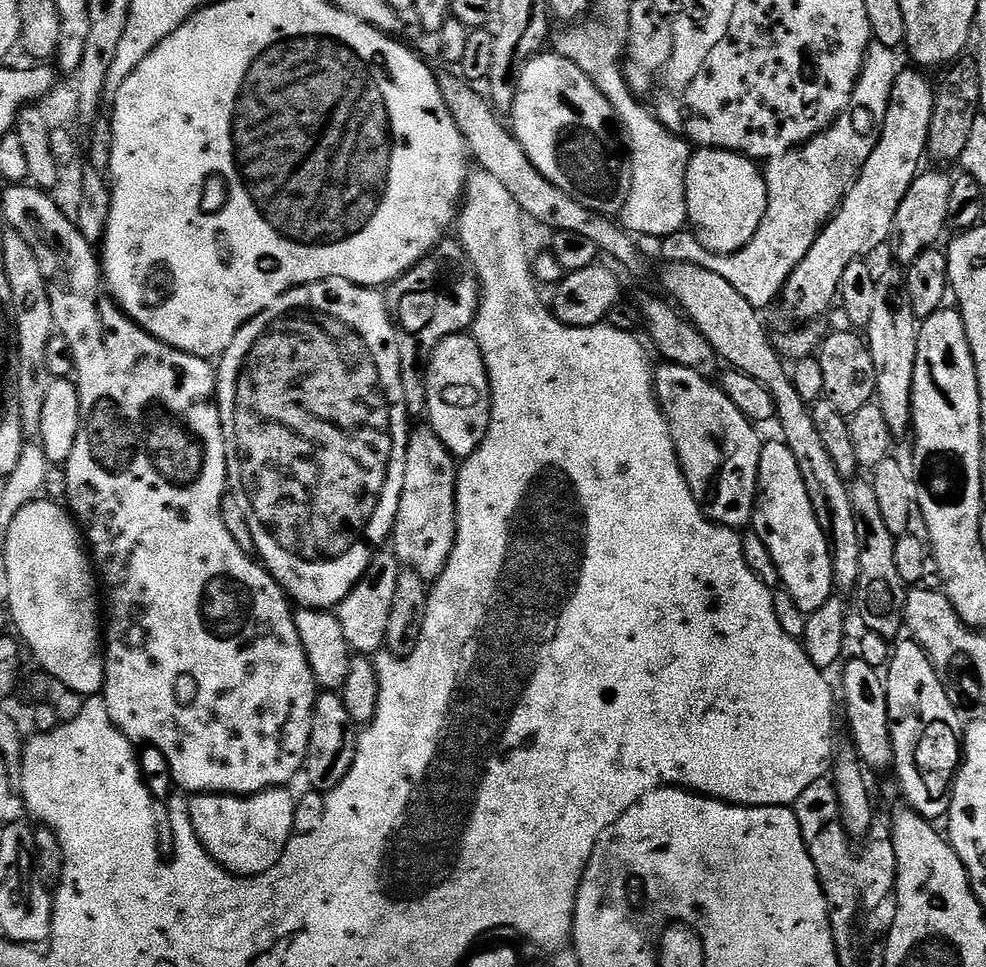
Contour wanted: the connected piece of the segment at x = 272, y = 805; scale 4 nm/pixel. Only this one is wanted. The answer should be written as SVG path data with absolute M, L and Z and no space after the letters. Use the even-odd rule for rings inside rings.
M281 786L267 788L264 792L254 792L251 796L202 792L193 795L186 807L202 846L227 872L233 872L235 876L260 876L280 861L284 847L294 835L292 827L296 824L296 804L288 791L287 787Z

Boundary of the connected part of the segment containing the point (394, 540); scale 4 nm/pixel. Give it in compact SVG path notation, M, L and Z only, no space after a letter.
M430 426L424 428L413 427L408 433L408 445L406 446L406 470L404 471L404 485L402 486L402 498L398 506L398 514L396 515L396 524L392 527L390 537L391 551L395 552L396 559L401 565L409 566L413 571L418 573L421 578L427 582L435 581L436 577L442 574L445 562L450 558L452 548L456 545L456 477L458 475L458 464L448 448L440 441L438 434Z

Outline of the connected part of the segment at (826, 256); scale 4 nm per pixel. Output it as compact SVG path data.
M906 70L897 74L888 109L878 128L880 141L871 145L858 175L845 191L840 207L833 212L832 219L824 225L814 246L810 246L810 252L802 258L802 262L798 262L784 283L784 290L778 297L778 308L784 311L786 319L814 322L812 320L822 315L831 306L832 300L834 304L837 299L846 266L855 260L871 257L875 248L882 247L887 240L889 243L898 206L902 206L902 198L906 198L921 171L920 159L925 159L928 150L930 118L935 101L931 79L906 82Z

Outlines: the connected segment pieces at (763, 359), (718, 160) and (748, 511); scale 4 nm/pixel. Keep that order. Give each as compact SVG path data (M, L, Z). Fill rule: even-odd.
M690 262L666 265L660 280L669 292L667 295L678 305L679 311L692 321L692 325L704 335L706 342L710 342L717 357L723 363L725 360L725 365L739 369L764 384L766 390L770 390L776 403L775 423L780 424L784 431L782 439L788 445L790 454L794 454L798 470L802 470L802 482L806 482L806 494L810 494L814 518L818 518L818 526L822 526L828 539L828 549L832 551L832 579L835 587L839 591L841 588L842 591L851 593L860 573L860 547L854 510L850 506L849 481L838 474L838 466L834 466L834 458L830 458L821 436L818 435L818 429L814 426L810 404L795 390L789 365L783 364L785 361L777 345L768 337L768 328L760 317L763 315L754 306L750 306L750 302L746 302L746 298L742 298L742 294L738 294L738 290L734 290L734 286L726 282L726 278L718 278L718 274Z
M700 148L697 156L693 155L687 161L688 169L684 175L684 201L688 207L688 224L690 228L696 231L695 239L708 252L737 252L742 246L746 246L746 242L750 242L750 238L754 238L754 230L758 230L758 226L762 222L762 218L766 214L766 206L768 205L768 182L763 171L758 169L757 161L749 160L747 156L740 155L739 152L727 152L725 148Z
M664 362L661 365L661 368L657 367L654 372L656 403L668 423L676 447L676 461L680 463L680 473L686 478L694 498L700 503L700 509L709 520L727 528L747 529L752 523L752 511L756 505L758 462L762 447L762 439L760 440L759 434L756 433L759 432L757 425L747 420L742 410L738 410L738 406L730 402L724 389L715 383L712 385L713 381L709 377L681 364Z

